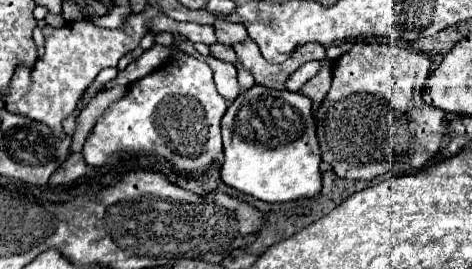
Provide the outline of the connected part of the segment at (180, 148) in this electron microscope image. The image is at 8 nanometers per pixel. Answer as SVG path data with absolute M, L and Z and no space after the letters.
M182 57L180 61L170 59L164 67L150 73L142 81L136 81L128 87L128 93L118 103L110 105L104 117L96 123L90 137L84 143L82 155L88 165L102 167L114 153L144 153L156 155L170 161L176 169L186 175L202 175L206 173L222 153L222 139L220 139L220 119L224 117L228 103L218 95L212 79L212 69L206 61L196 57Z

